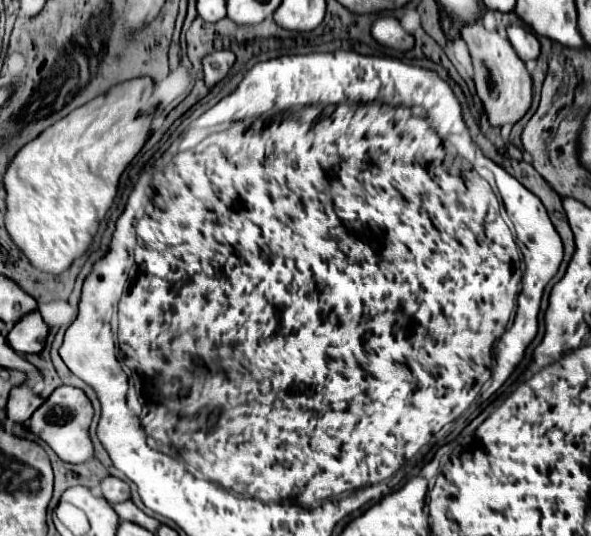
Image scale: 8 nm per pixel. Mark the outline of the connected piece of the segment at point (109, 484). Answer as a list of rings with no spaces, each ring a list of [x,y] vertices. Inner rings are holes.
[[[105,477],[101,481],[101,495],[113,505],[129,499],[129,485],[117,477]]]

